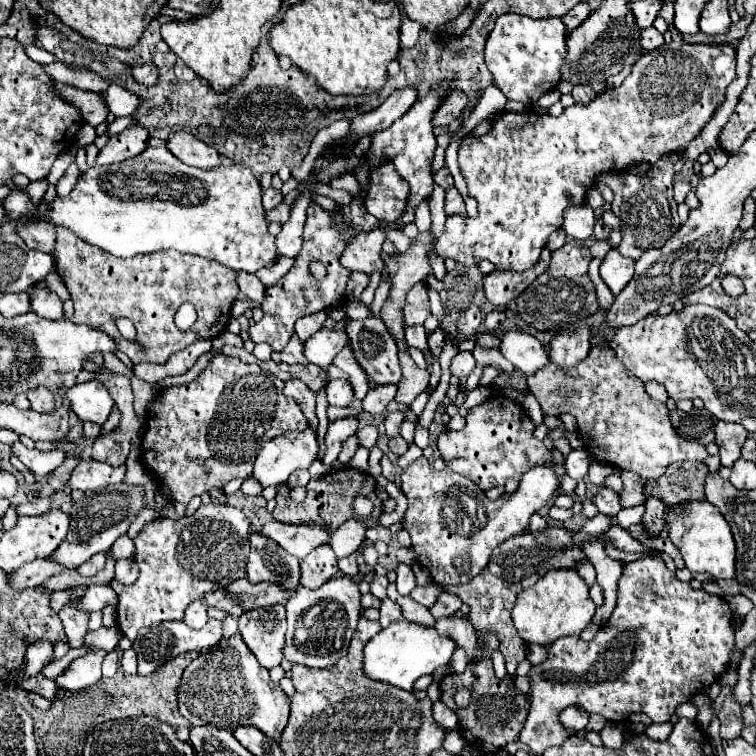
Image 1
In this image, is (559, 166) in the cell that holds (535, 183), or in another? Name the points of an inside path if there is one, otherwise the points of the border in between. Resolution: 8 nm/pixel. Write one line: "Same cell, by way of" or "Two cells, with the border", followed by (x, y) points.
Same cell, by way of (543, 173)

